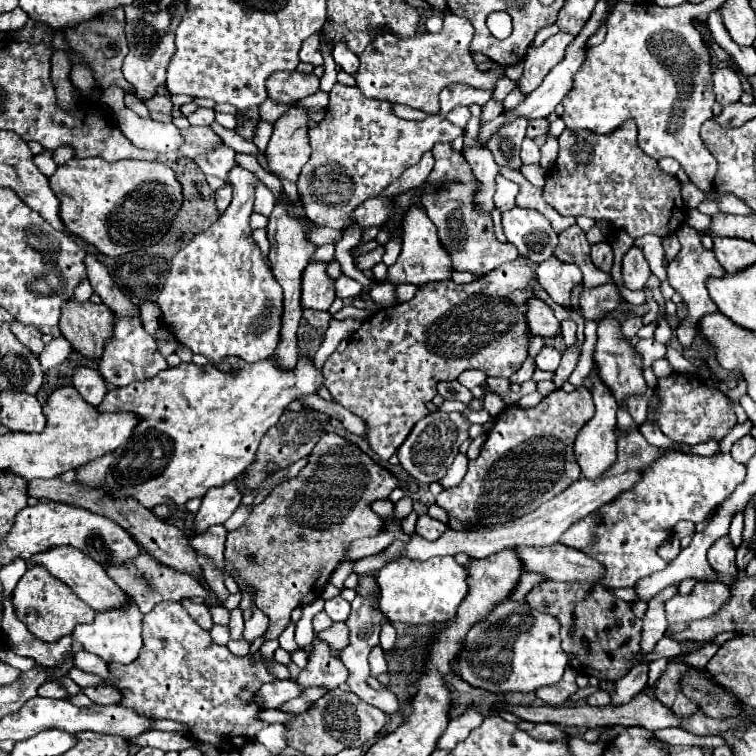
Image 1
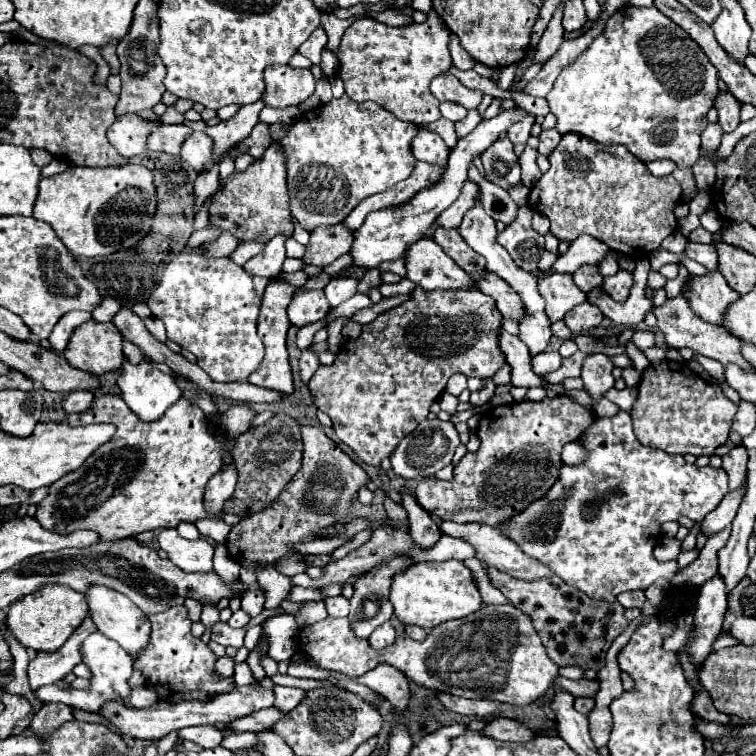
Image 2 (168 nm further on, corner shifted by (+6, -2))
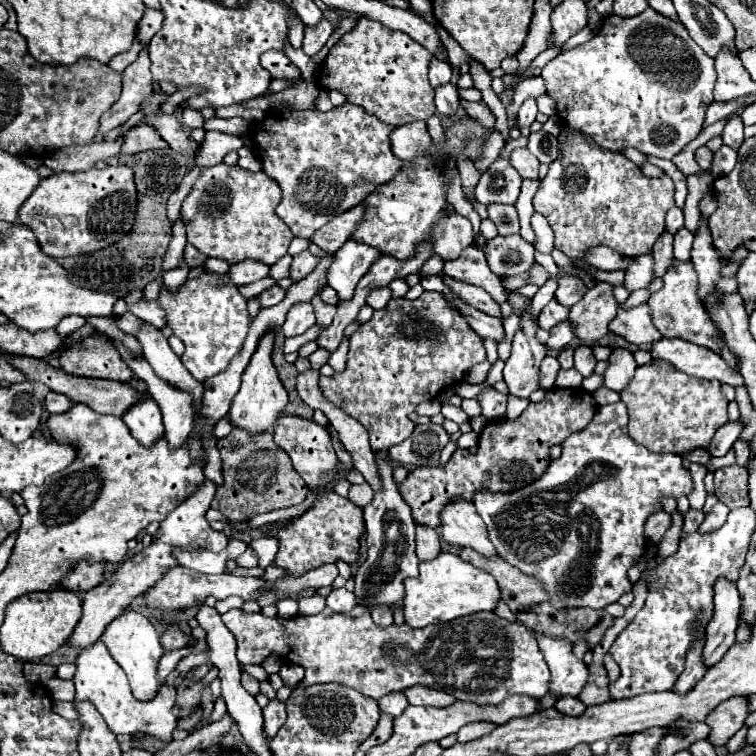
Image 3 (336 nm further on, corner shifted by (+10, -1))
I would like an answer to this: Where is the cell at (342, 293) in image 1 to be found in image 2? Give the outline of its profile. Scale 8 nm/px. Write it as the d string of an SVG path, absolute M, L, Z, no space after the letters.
M333 277L329 285L325 287L325 295L331 307L337 307L339 303L353 297L357 291L357 279L351 277Z

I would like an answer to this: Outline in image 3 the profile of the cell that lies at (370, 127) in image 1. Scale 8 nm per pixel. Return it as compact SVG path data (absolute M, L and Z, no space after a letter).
M349 102L329 112L269 110L263 120L251 124L251 146L257 148L265 174L283 190L275 214L291 228L293 236L311 238L321 226L361 204L369 192L397 174L403 162L391 152L391 132L389 124L381 124L361 106Z

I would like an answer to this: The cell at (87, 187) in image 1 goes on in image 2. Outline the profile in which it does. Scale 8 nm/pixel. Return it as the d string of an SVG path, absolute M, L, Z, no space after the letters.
M135 163L103 169L71 165L65 173L53 177L41 177L33 217L49 223L57 233L57 237L65 243L67 249L71 249L73 255L97 257L97 255L111 255L137 245L151 229L155 207L157 207L157 189L153 185L153 173L147 167Z

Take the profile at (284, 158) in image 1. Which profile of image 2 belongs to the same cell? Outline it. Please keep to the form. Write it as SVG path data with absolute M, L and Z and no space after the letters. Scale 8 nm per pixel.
M273 141L261 159L255 159L247 171L233 173L225 187L221 187L213 203L209 207L209 219L219 225L223 231L233 231L239 241L255 239L257 233L265 233L271 239L277 233L285 233L291 237L293 223L289 217L289 195L285 181L285 153L281 153L281 145Z

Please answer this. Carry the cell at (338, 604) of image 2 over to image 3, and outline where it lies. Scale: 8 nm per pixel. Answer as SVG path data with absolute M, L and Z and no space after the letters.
M335 588L329 596L327 596L327 606L333 612L349 612L353 610L353 606L357 604L357 598L353 596L353 592L349 592L347 588Z

